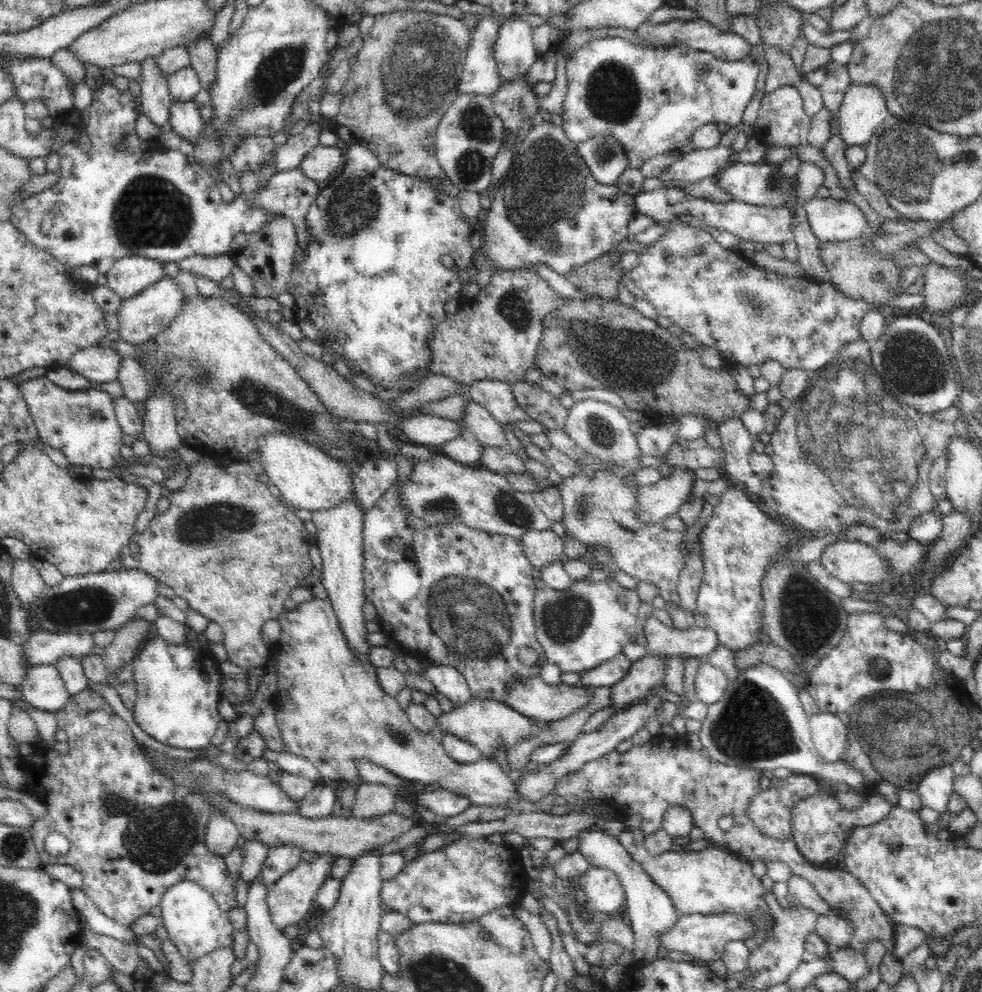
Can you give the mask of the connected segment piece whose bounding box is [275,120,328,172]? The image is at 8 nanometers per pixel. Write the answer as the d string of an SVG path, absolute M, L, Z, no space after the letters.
M311 122L300 134L289 135L287 141L276 150L276 170L285 171L296 168L299 162L314 148L318 146L320 134L325 130L325 122Z

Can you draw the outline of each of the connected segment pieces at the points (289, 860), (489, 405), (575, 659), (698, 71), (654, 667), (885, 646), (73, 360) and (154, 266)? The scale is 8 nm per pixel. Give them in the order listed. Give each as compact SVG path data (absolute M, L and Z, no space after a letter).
M284 844L282 846L269 847L267 859L262 863L259 879L269 886L276 882L286 871L292 870L300 861L303 852L299 846Z
M499 380L474 381L469 385L469 395L473 402L481 404L500 426L530 420L530 415L521 410L512 394L512 385Z
M614 579L596 582L575 580L567 587L566 590L553 590L547 585L544 590L536 590L533 614L535 635L545 650L547 660L556 663L561 672L582 673L622 653L623 646L635 639L635 624L641 601L636 589L625 588Z
M618 36L594 38L566 62L567 90L561 116L563 130L575 143L584 142L597 134L614 135L626 151L628 166L640 169L652 156L682 150L684 145L691 144L692 135L703 125L723 122L732 128L741 126L746 106L756 92L758 67L753 56L742 61L724 61L711 53L684 45L642 48Z
M644 655L632 663L628 674L610 687L610 702L616 710L640 701L649 690L660 681L664 681L666 662L656 660L654 655Z
M858 612L848 615L848 628L837 645L832 647L807 677L805 689L811 694L819 712L848 712L862 697L878 691L915 693L925 689L933 677L933 666L938 661L938 650L922 647L912 635L888 630L880 612Z
M89 346L77 350L67 362L67 367L92 382L117 380L122 356L111 347Z
M142 256L122 258L105 272L107 285L120 298L133 297L165 275L163 265L156 259Z

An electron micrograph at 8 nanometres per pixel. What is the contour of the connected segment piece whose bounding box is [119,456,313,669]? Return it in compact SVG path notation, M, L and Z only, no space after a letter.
M200 456L198 461L190 466L191 474L186 478L185 486L182 486L181 490L171 492L170 508L163 513L156 512L159 515L155 515L149 528L140 534L138 546L128 544L128 546L122 547L119 556L121 566L128 569L142 570L146 574L150 574L156 580L170 586L175 591L175 596L186 600L190 609L206 616L209 621L219 624L224 633L221 646L226 649L228 658L234 666L246 669L264 667L269 660L269 645L262 641L262 635L260 634L262 625L266 620L277 619L286 611L285 602L291 598L292 590L302 586L306 576L310 576L310 570L313 566L308 555L308 549L313 542L305 528L305 522L296 517L293 508L285 504L280 498L274 498L256 466L250 466L248 462L240 462L239 460L224 461L222 463L214 462L206 456Z

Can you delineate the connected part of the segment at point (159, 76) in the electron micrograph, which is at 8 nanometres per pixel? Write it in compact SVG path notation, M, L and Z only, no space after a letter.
M146 58L140 62L141 68L141 113L159 128L164 128L170 120L172 97L168 91L167 76L160 71L157 58Z

